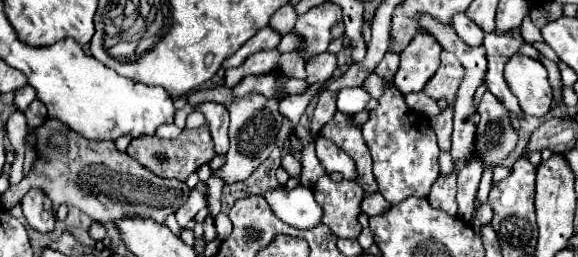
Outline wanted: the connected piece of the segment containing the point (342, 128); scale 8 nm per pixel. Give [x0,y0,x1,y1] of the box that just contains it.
[320,111,378,197]

